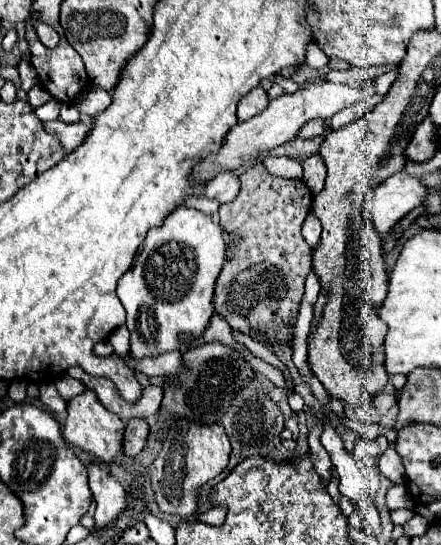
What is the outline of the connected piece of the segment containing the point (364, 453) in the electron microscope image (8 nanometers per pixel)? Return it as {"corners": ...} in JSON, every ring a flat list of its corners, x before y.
{"corners":[[358,438,356,440,356,446,354,446,354,458,356,458,356,462,360,462,364,466,376,466,378,444,374,440]]}

